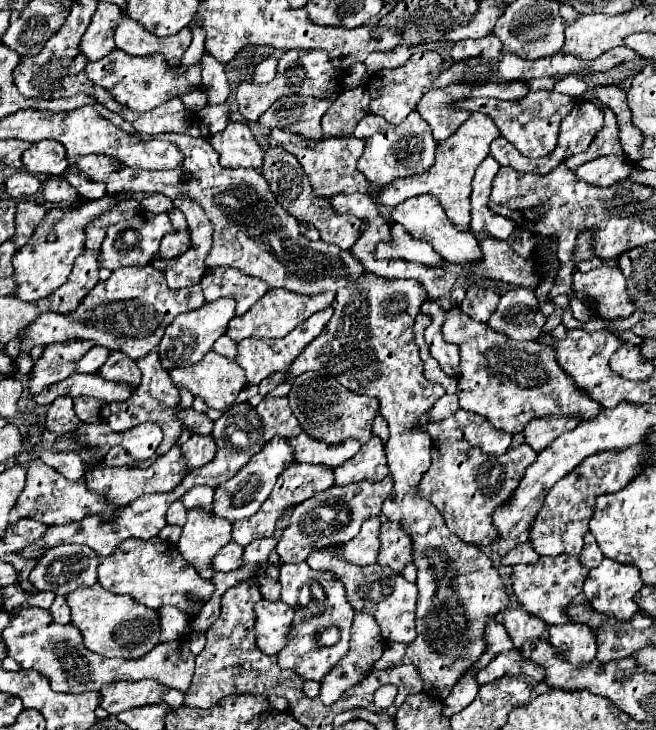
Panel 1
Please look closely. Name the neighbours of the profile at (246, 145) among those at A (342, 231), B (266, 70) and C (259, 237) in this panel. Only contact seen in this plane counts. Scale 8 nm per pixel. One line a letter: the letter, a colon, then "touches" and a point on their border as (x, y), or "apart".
A: touches (262, 159)
B: apart
C: touches (222, 165)

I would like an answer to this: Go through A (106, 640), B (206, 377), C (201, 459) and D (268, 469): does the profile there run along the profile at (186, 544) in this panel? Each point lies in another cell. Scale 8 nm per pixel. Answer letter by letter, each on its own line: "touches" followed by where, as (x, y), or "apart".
A: apart
B: apart
C: apart
D: touches (221, 516)

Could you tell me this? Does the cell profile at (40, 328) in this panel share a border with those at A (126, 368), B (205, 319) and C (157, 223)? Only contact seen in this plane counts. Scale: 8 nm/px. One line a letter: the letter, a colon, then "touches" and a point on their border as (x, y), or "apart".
A: touches (125, 354)
B: touches (174, 318)
C: touches (131, 265)

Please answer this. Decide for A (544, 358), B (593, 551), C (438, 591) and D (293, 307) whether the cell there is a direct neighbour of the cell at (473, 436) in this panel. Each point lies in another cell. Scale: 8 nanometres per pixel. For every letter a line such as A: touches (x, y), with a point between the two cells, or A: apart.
A: touches (488, 421)
B: apart
C: touches (423, 429)
D: apart

